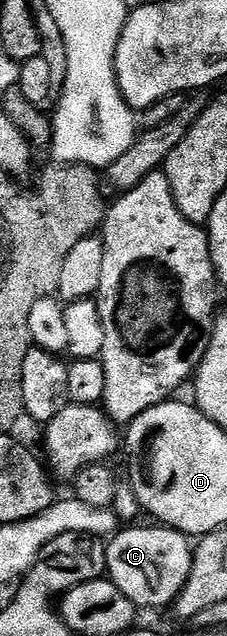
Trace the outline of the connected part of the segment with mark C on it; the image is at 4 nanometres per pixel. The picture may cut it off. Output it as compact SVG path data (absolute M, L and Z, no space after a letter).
M129 526L118 531L106 545L106 573L113 584L119 586L127 598L131 598L134 605L145 608L168 607L181 592L183 586L190 577L193 565L194 549L190 539L184 533L173 528L153 526L157 528L137 528L141 526Z

